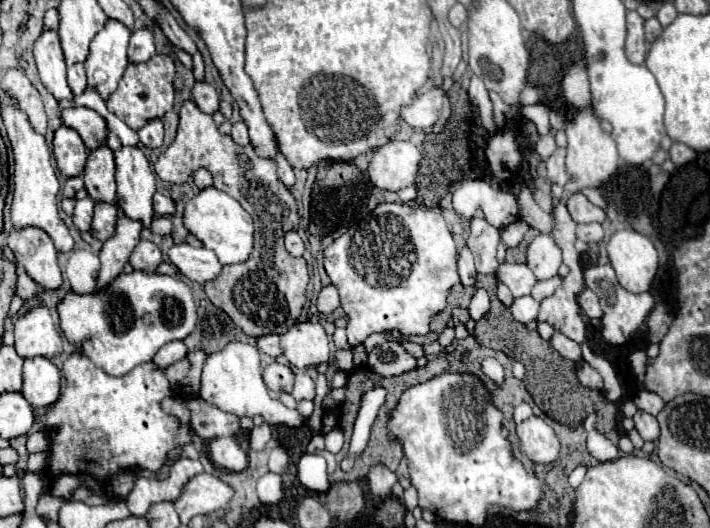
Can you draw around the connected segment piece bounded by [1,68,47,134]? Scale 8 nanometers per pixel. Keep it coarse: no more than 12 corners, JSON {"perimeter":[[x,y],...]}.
{"perimeter":[[11,68],[3,90],[17,98],[19,108],[39,134],[47,132],[43,100],[25,72]]}

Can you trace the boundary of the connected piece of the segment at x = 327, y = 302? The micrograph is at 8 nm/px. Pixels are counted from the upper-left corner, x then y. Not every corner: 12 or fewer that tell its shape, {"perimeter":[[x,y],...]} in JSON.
{"perimeter":[[333,284],[325,286],[317,298],[323,314],[339,306],[339,294]]}

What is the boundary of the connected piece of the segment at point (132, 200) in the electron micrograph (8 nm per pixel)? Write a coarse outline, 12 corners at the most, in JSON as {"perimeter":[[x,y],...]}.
{"perimeter":[[139,146],[115,152],[117,200],[151,226],[155,174]]}

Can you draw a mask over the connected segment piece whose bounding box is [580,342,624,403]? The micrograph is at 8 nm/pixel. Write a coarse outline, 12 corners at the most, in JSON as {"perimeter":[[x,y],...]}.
{"perimeter":[[586,342],[582,357],[603,378],[606,398],[617,403],[623,388],[611,363]]}

